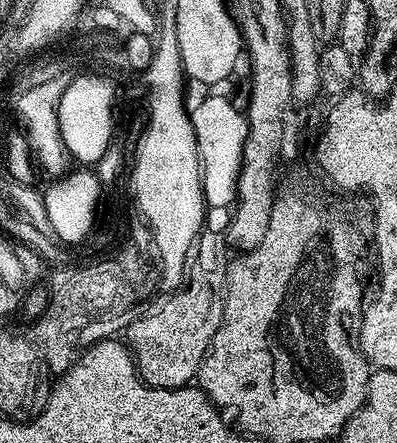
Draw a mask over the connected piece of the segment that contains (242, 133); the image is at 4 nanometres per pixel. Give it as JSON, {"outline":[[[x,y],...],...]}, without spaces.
{"outline":[[[210,96],[191,107],[190,121],[196,134],[198,156],[202,164],[202,188],[206,203],[211,209],[231,207],[237,199],[244,142],[249,128],[245,113],[222,96]]]}

